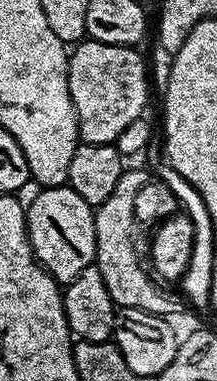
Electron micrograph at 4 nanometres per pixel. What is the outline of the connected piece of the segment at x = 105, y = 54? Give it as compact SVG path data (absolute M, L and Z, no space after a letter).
M84 38L70 49L67 62L69 94L75 107L75 116L79 120L79 139L85 144L115 144L121 130L133 122L133 118L144 115L147 104L147 84L149 86L149 68L143 65L140 49L126 44L110 44L100 40Z

